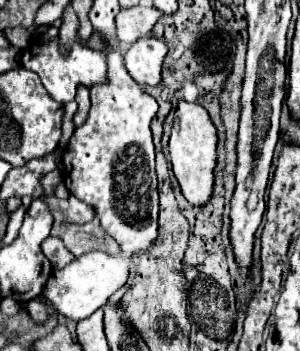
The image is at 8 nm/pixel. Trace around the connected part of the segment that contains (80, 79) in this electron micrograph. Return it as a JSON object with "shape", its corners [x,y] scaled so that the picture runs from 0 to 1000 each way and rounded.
{"shape":[[[193,103],[160,120],[140,120],[127,108],[107,114],[100,131],[73,142],[73,165],[80,165],[73,188],[120,205],[133,217],[147,251],[160,256],[160,268],[200,296],[247,285],[253,245],[307,245],[307,239],[347,234],[347,205],[353,205],[347,154],[327,142],[287,137],[260,120],[247,120],[247,131],[227,142],[227,154],[207,154],[207,120]]]}

